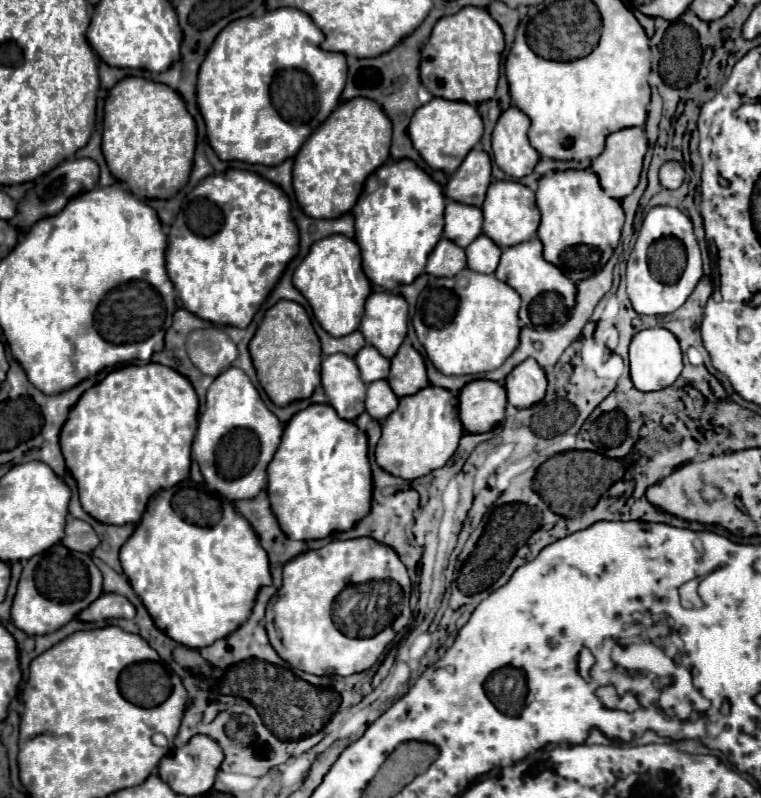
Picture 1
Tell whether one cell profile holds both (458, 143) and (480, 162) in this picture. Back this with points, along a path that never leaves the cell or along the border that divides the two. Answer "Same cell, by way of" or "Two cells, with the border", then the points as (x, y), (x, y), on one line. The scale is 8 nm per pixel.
Two cells, with the border (450, 175), (454, 174), (456, 169), (460, 167), (465, 156), (478, 146)

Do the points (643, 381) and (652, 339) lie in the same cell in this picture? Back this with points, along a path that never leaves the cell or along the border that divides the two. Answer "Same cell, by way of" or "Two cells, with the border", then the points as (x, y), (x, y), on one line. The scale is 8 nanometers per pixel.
Same cell, by way of (647, 360)

